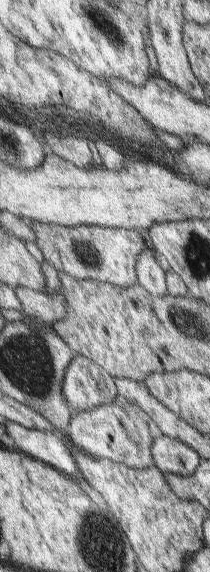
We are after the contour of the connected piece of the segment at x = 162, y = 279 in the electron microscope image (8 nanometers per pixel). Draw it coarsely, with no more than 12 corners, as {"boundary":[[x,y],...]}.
{"boundary":[[154,249],[137,264],[139,284],[154,296],[169,294],[167,272]]}

